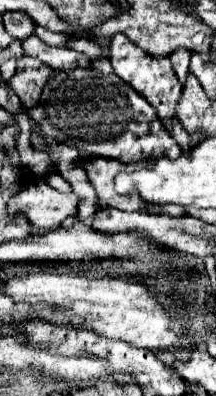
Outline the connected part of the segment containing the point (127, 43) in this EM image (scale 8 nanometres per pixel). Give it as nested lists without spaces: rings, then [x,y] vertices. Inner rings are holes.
[[[114,35],[112,43],[110,43],[110,63],[114,67],[114,73],[120,75],[128,85],[132,85],[132,89],[136,89],[156,109],[160,121],[171,121],[171,134],[183,152],[191,150],[193,143],[190,141],[189,134],[182,127],[177,117],[174,117],[176,103],[180,101],[180,95],[182,95],[182,85],[180,85],[176,73],[172,71],[170,59],[150,57],[138,45],[134,45],[126,35]],[[172,117],[174,118],[172,119]]]

